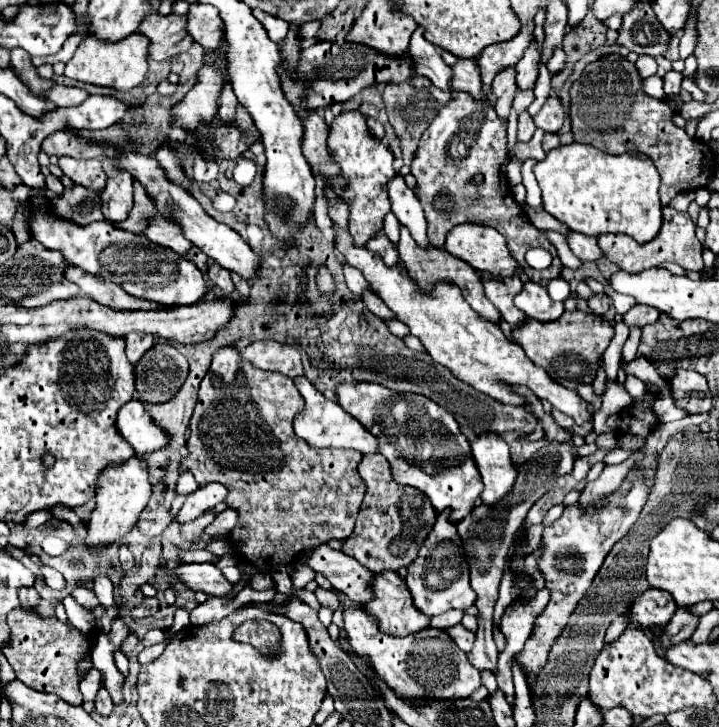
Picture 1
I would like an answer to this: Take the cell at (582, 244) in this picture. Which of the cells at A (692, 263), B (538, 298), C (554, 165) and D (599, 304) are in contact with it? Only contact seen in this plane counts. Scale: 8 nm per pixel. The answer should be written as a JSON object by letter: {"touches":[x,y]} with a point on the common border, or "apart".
{"A":{"touches":[600,246]},"B":"apart","C":{"touches":[582,233]},"D":"apart"}

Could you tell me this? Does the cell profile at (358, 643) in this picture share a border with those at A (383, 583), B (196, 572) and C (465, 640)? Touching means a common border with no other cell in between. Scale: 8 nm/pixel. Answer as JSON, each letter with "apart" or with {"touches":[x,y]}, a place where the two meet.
{"A":{"touches":[388,633]},"B":"apart","C":{"touches":[455,642]}}

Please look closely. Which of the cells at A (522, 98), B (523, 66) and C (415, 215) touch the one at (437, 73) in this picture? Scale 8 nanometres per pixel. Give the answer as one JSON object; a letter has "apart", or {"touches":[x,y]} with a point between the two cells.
{"A":"apart","B":"apart","C":"apart"}

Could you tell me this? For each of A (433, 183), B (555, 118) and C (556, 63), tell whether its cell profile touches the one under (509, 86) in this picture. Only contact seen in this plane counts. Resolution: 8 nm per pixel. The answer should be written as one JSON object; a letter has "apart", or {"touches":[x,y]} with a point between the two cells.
{"A":{"touches":[497,114]},"B":"apart","C":"apart"}

